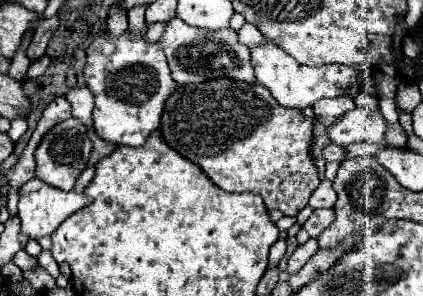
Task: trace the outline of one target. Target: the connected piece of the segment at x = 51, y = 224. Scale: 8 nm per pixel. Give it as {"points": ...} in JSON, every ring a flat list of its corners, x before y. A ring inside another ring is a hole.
{"points":[[32,178,24,186,20,186,18,196,20,196,20,200,18,200,20,228,22,228,22,234,26,234,32,240,40,240,42,236,50,236,66,218,70,218,74,212,78,212,90,204,90,200,84,194,60,192,58,188,46,186,46,182,42,182,38,178]]}

